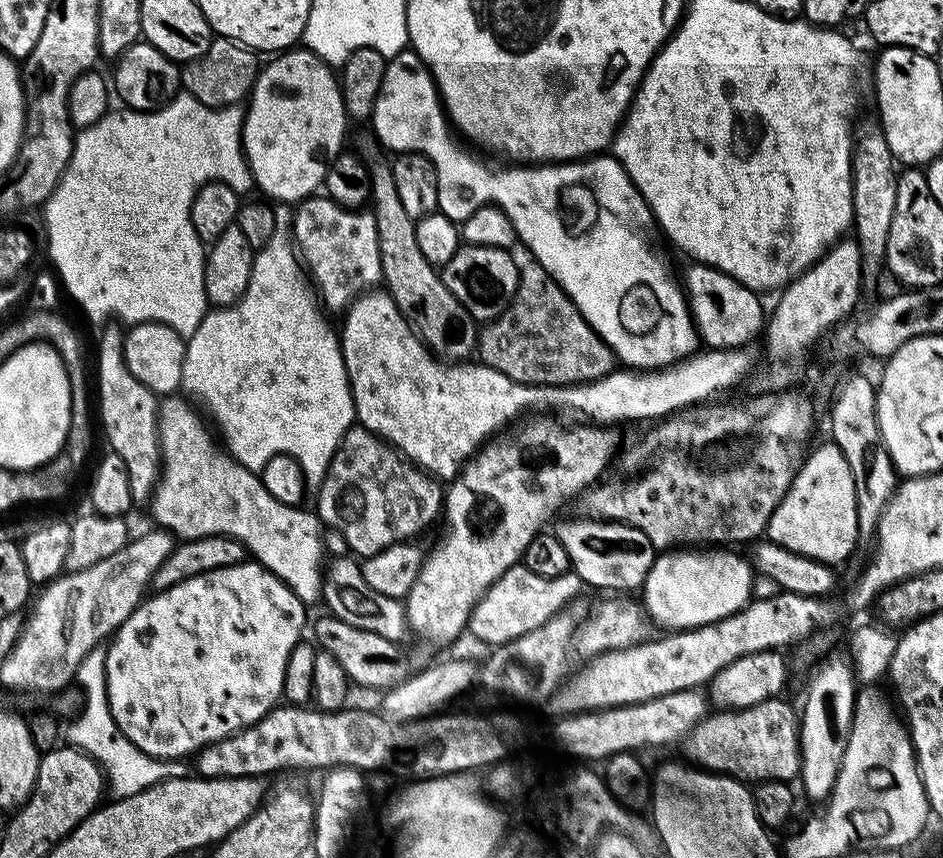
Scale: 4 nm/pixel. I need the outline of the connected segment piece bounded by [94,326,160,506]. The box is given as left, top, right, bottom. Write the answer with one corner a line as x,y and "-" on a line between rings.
108,326
103,329
100,336
100,345
96,348
96,376
94,372
94,384
100,387
100,424
104,427
104,436
108,439
111,451
126,466
126,474
130,478
130,494
133,505
147,505
152,498
152,489
156,481
160,479
160,439
158,438
158,426
156,425
156,410
158,407
157,393
150,391
130,370
124,361
125,333

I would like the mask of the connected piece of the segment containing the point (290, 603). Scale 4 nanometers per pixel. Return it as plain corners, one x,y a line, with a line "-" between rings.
255,562
229,564
226,568
216,568
212,572
204,572
200,576
183,580
155,594
157,596
149,595
141,600
140,605
130,613
126,622
120,624
111,637
112,645
104,656
102,683
104,693
108,696
108,709
124,739
129,740
135,748
155,759
180,760
188,758
184,756
190,755
192,751
193,755
208,744
225,740
226,737
233,736
235,732
249,728
277,707
284,690
284,675
288,659
292,651
301,643
300,631
304,628
306,605
274,573
266,571

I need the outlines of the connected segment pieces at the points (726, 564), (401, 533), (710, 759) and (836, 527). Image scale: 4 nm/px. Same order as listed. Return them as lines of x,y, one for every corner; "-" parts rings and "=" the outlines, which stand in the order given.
668,550
657,555
642,585
642,607
668,630
691,630
725,620
753,599
754,568
736,550
=
353,426
344,434
328,472
318,489
320,497
316,500
314,511
325,525
334,531
353,548
357,557
373,556
391,544
401,544
416,538
423,528
438,520
442,512
442,484
436,477
417,468
411,460
400,455
388,441
375,436
370,430
=
784,698
758,702
749,708
739,710
716,710
711,713
691,733
692,756
701,760
707,771
721,776
730,776
733,780
747,782
749,785
765,784
767,780
783,780
792,782
800,774
800,728
801,717
784,701
=
831,442
818,445
806,460
807,456
797,467
795,480
774,510
766,536
794,554
839,566
858,547
860,539
854,474
850,474
850,462
846,462
842,450

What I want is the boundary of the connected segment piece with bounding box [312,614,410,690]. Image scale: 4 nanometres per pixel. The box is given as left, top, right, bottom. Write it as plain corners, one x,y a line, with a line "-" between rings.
331,614
318,617
312,632
320,643
319,647
338,661
353,685
361,684
364,688
387,690
409,675
408,664
400,653
401,645
390,638
382,638
382,634
374,634
370,630
352,626

